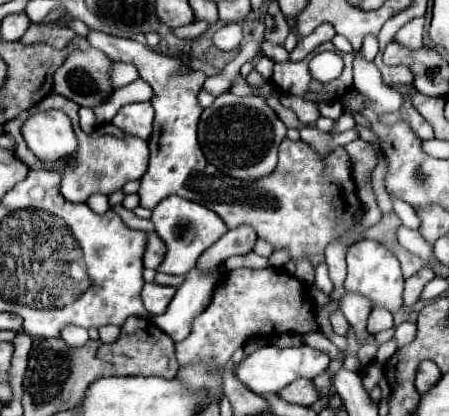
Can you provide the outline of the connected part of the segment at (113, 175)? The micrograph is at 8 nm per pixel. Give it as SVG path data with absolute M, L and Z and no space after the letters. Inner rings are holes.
M50 94L46 96L40 104L34 106L34 110L62 110L74 126L76 138L80 142L80 150L76 154L76 166L66 170L66 176L62 176L62 196L70 202L86 202L94 192L100 194L112 194L114 190L120 190L122 184L130 182L130 180L140 180L148 168L148 144L142 138L136 136L126 136L120 128L116 128L114 124L102 124L98 126L92 134L86 134L80 130L78 124L78 106L76 102L58 96L58 94Z

